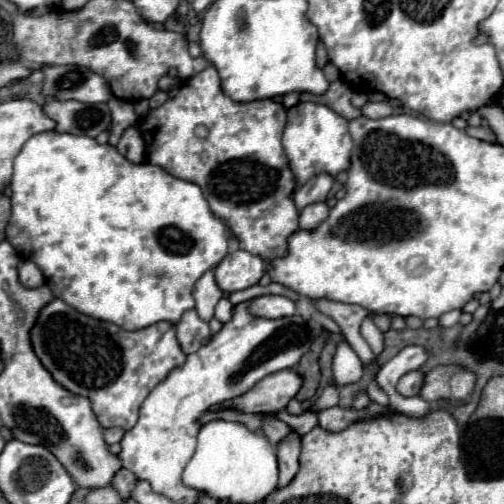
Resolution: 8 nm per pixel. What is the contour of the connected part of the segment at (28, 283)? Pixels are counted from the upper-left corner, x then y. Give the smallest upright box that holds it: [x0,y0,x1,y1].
[19,259,45,287]

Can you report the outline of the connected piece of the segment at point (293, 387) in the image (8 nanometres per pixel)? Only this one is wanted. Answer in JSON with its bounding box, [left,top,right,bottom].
[225,369,303,413]

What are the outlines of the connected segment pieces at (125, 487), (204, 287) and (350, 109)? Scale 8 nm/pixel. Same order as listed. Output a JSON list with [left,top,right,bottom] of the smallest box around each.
[[113,469,135,497],[193,269,223,321],[301,81,361,119]]

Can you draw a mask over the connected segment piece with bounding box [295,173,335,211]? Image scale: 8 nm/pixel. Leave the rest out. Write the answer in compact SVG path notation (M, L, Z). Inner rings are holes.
M321 173L319 177L311 177L307 183L303 183L297 191L295 191L295 205L299 207L299 211L307 205L307 203L315 203L319 199L325 199L331 185L333 185L333 177L329 173Z

